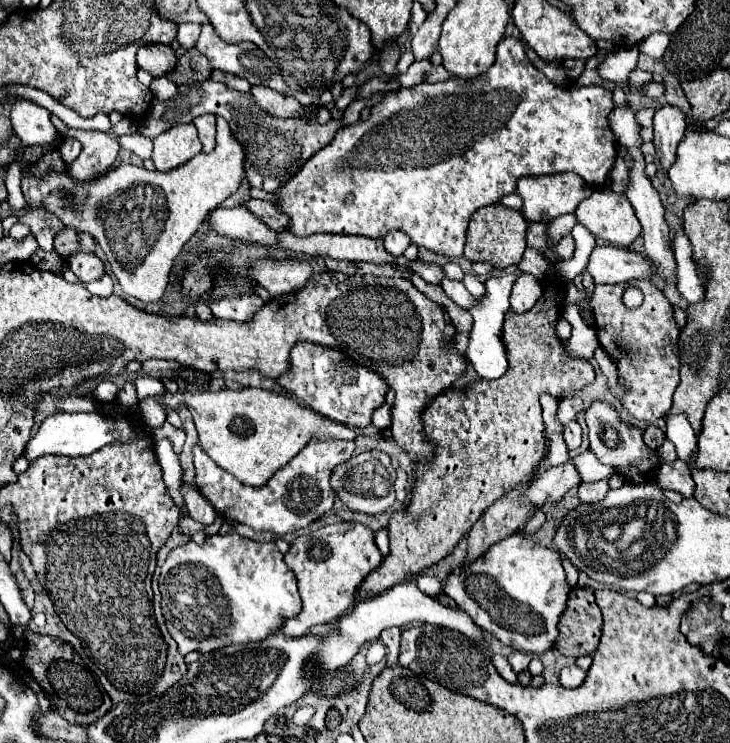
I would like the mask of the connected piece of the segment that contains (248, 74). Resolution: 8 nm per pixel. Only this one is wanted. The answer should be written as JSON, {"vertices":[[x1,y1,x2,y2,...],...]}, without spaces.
{"vertices":[[202,24,202,34,200,34,198,42,196,42,196,48,210,60,212,68,218,68,218,70,222,70,222,72,230,72,230,74,236,74,236,76,240,76,240,78,246,78,250,84,262,84,262,86,268,86,268,88,272,88,272,90,276,90,276,92,292,94,292,96,296,96,296,98,300,100,300,104,312,104,312,98,310,98,308,94,304,94,304,92,294,92,294,90,290,90,290,88,284,84,280,72,274,72,274,70,270,68,270,66,272,66,270,60,268,60,268,58,264,56,264,52,262,52,256,44,252,44,252,42,228,44,228,42,224,42,224,40,214,32,212,24]]}

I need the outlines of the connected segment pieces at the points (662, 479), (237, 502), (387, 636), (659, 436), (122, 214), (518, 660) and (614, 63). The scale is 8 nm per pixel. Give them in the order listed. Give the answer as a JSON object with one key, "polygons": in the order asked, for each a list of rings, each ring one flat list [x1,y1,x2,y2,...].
{"polygons":[[[672,460,672,462,660,464,658,474,656,474,656,482,660,488,676,490,686,498,694,494,694,480,690,476,688,466,684,466,682,460]],[[328,440,328,442,310,442,304,452,296,456,290,464,280,468,268,484,256,488,238,482,232,474,212,464,212,460,204,454,204,450,196,444,192,448,194,468,196,468,196,486,200,494,214,506,220,516,230,518,232,522,240,522,250,526,256,532,272,532,276,536,284,536,296,532,300,528,310,526,320,516,332,510,336,494,330,488,330,472,336,464,350,460,354,454,352,440]],[[390,628,384,632,384,636,380,636,380,640,384,642,386,648,390,648,388,652,388,664,394,666,396,664,396,658,398,658,398,644,400,644,400,630,398,628]],[[648,426,644,430,644,442,646,442,648,448,658,450,662,446,662,442,664,442,664,432,658,426]],[[218,118,216,148,210,154,194,156,170,172,124,164,82,186,74,186,68,172,50,172,46,178,24,178,22,192,28,204,38,204,56,214,64,226,88,232,102,248,114,276,128,296,142,302,158,302,182,246,200,228,206,214,234,194,246,178,244,162,244,146,236,140,228,122]],[[514,650,512,656,508,658,508,662,510,662,510,666,512,666,512,670,514,670,516,674,528,670,530,660,532,660,532,654,522,654,522,652,516,652,516,650]],[[630,46,630,48,620,48,614,54,610,54,600,66,598,72,602,78,620,84,626,92,626,82,628,82,628,74,630,70,636,68,636,60,638,60,638,46]]]}

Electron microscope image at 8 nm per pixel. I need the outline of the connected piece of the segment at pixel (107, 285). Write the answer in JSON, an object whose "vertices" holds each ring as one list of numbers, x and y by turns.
{"vertices":[[104,276,104,278,96,280,96,282,90,282,86,288,94,296,110,296,112,294,112,280,110,280,110,276]]}

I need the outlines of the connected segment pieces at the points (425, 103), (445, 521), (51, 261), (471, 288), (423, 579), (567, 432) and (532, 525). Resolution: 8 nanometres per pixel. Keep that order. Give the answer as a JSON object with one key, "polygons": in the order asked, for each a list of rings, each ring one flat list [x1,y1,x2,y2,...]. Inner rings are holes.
{"polygons":[[[504,38,504,40,500,40,498,50,496,50,496,62,492,64,492,68,486,74,482,74,470,82,450,78,450,80,438,82,438,84,418,84,414,88,400,88,396,92,390,92,378,106,372,108,370,120,366,120,366,122,360,120,356,124,340,128,328,146,320,148,312,158,308,158,306,164,288,182,284,182,280,186,280,190,276,190,272,194,278,198,276,206,288,216,288,232,298,238,312,236,312,234,360,234,360,236,368,236,368,238,384,238,390,230,400,228,410,236,410,240,416,246,432,250,442,256,448,256,450,260,456,260,462,256,462,250,464,250,466,228,468,228,470,216,478,208,496,204,496,202,500,202,502,196,512,194,516,190,516,182,522,176,576,172,590,186,604,186,608,182,608,174,610,174,616,154,618,154,616,138,608,126,608,114,612,110,614,110,614,100,612,100,610,90,606,90,602,86,572,86,572,84,558,86,558,84,550,82,536,66,532,66,532,62,526,58,526,52,524,52,520,40],[346,194,354,196,350,206,344,202]],[[550,274,544,284,542,298,536,306,524,314,506,312,504,328,500,340,506,348,508,370,498,380,478,380,468,384,462,390,446,390,436,396,430,406,422,412,424,436,434,444,434,456,428,462,414,462,414,488,412,500,402,510,392,512,388,524,390,538,390,554,382,560,382,566,374,570,360,588,360,598,376,596,386,588,414,578,424,568,436,564,446,554,454,550,454,546,470,532,472,524,496,502,504,492,516,488,518,484,528,484,544,460,544,422,542,422,542,406,538,396,548,392,550,396,560,396,566,390,582,390,590,382,594,382,596,372,594,366,578,356,570,356,564,350,564,340,556,334,556,324,562,318,562,298,566,290,566,282]],[[36,250,36,254,32,254,30,262,36,266,36,268,42,268,42,270,48,270,48,272,56,272,56,274,62,274,68,264,62,256,56,256,52,252,42,252,42,250]],[[464,274,462,284,468,288,468,292,470,292,472,296,480,296,480,294,484,292,484,290,480,290,480,288,484,288,482,282,480,282,476,276,472,276,472,274]],[[420,574,420,576,416,578,416,586,418,586,424,594,428,594,428,596,432,596,432,598,436,598,436,596,440,594,440,590,442,590,440,580,434,578,434,576,428,576,428,574]],[[572,420,564,426,564,440,566,440,566,446,570,450,580,446,580,436,582,436,582,430,580,430,580,424,576,420]],[[536,510,534,512,534,516,526,522,526,526,524,526,524,530,528,532,528,534,534,534,534,532,538,532,540,530,540,526,544,524,544,512,542,510]]]}

